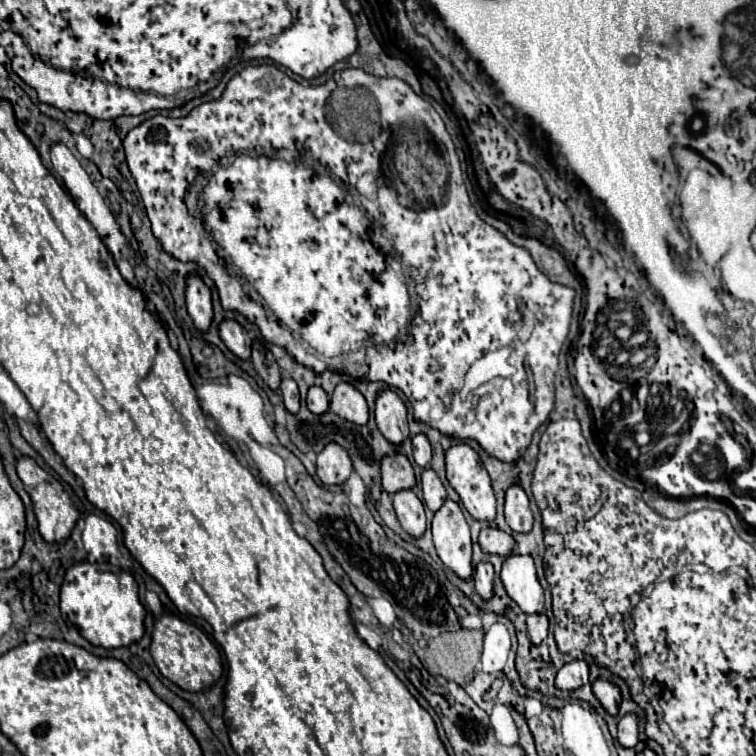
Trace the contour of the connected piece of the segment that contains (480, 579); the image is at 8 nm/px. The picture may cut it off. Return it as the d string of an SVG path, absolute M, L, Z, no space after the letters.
M482 562L476 566L476 574L474 574L474 588L478 592L478 596L482 600L490 600L494 596L492 590L492 580L494 580L494 570L490 562Z

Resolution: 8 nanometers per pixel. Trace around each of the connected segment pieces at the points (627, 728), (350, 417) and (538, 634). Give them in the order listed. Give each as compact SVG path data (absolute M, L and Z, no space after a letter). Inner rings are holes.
M626 714L618 722L618 742L624 748L634 748L638 744L638 720L634 714Z
M338 384L332 398L330 398L330 410L340 416L342 420L348 420L352 424L364 426L368 422L368 404L364 396L350 384Z
M530 614L526 620L528 626L528 638L534 646L538 646L540 642L546 640L548 636L548 618L544 614Z

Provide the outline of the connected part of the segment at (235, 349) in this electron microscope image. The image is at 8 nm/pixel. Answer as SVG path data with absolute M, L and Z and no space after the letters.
M226 320L220 324L220 338L226 344L226 348L236 354L240 360L250 360L250 348L252 348L252 338L248 332L234 320Z

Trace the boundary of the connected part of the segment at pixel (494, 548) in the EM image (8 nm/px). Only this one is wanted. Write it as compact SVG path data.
M486 526L480 532L480 548L486 554L498 554L498 556L506 558L514 550L514 538L498 528Z

